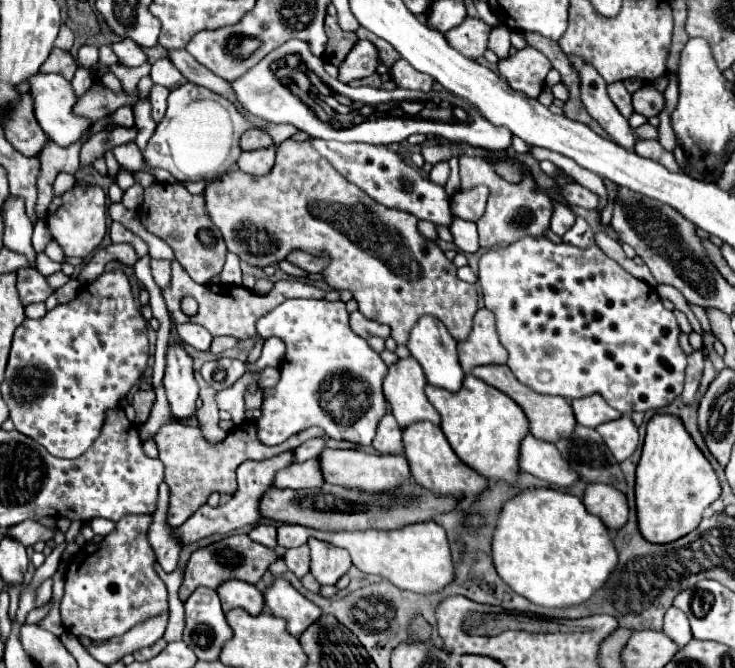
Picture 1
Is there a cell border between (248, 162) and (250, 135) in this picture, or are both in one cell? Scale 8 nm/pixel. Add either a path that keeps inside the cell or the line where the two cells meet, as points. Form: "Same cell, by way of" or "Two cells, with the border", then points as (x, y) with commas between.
Two cells, with the border (242, 152), (250, 152), (253, 150), (265, 149), (269, 146), (274, 145)

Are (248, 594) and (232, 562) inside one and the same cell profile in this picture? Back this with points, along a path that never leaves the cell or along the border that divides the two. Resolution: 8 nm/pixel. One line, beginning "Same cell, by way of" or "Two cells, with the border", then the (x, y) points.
Two cells, with the border (216, 589), (220, 587), (222, 583), (225, 583), (227, 580), (230, 579), (242, 580), (243, 582), (259, 586)

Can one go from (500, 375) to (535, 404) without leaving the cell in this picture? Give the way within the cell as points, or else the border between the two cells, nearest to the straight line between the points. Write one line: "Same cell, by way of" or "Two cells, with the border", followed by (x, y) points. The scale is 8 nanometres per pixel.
Same cell, by way of (515, 395)

